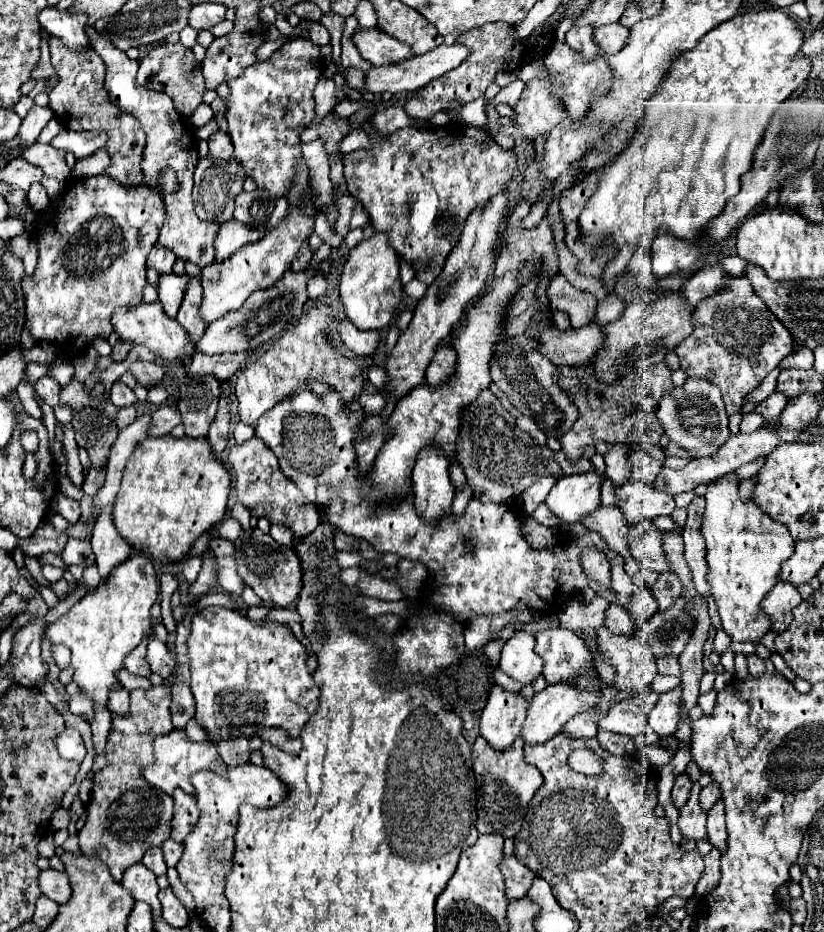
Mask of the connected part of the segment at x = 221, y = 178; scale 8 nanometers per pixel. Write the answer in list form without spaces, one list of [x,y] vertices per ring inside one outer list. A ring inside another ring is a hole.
[[[200,159],[196,171],[194,171],[194,205],[196,205],[196,215],[202,221],[210,221],[210,223],[224,223],[232,219],[232,211],[234,211],[234,197],[238,193],[242,193],[242,183],[246,181],[246,175],[242,171],[242,167],[232,159],[228,163],[218,161],[218,159]]]

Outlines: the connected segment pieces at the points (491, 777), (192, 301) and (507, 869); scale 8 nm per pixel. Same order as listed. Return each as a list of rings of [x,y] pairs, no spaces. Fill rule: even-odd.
[[[480,735],[472,745],[474,761],[472,771],[476,777],[476,793],[478,793],[478,833],[498,833],[504,839],[514,837],[520,831],[520,825],[528,813],[528,803],[542,785],[542,775],[534,765],[524,761],[524,739],[518,737],[508,751],[496,751],[488,747],[486,739]]]
[[[190,277],[176,321],[184,327],[184,331],[188,331],[188,339],[194,345],[196,345],[196,339],[204,335],[204,327],[208,327],[208,323],[200,323],[200,299],[202,299],[200,281],[196,277]]]
[[[504,855],[504,857],[502,857],[502,861],[500,861],[500,871],[502,871],[504,879],[506,879],[506,897],[508,897],[508,899],[522,899],[522,897],[528,893],[532,881],[534,881],[536,877],[536,875],[534,875],[528,867],[524,867],[514,855],[510,855],[510,857]]]

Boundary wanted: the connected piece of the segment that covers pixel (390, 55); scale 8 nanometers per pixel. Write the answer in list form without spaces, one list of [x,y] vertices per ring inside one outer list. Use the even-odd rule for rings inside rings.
[[[356,29],[352,35],[352,43],[356,45],[362,59],[372,65],[398,63],[402,59],[410,59],[410,47],[392,39],[380,29]]]

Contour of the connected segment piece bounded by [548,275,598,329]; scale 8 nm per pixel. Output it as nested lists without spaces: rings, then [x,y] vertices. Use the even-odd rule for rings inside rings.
[[[556,275],[550,281],[548,301],[552,311],[568,313],[574,329],[580,329],[590,321],[594,321],[594,313],[598,307],[598,299],[592,293],[574,289],[564,275]]]

